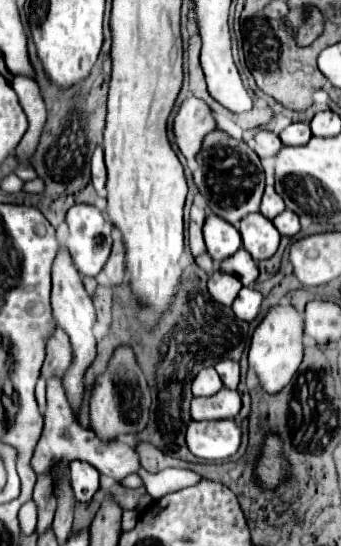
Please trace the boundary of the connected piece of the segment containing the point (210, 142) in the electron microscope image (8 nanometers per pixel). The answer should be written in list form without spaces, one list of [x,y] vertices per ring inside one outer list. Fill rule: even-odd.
[[[217,127],[207,133],[207,137],[203,137],[203,145],[201,151],[195,155],[195,161],[197,169],[193,171],[193,181],[215,215],[237,227],[245,215],[259,211],[265,187],[265,173],[259,157],[245,141],[233,139]]]

